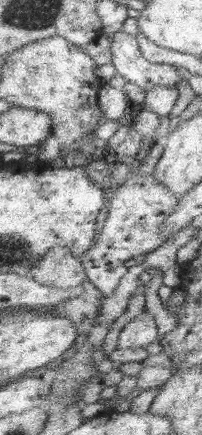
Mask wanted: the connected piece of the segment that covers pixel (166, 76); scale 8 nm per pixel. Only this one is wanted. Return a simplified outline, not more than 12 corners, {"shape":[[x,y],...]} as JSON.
{"shape":[[124,29],[109,39],[111,64],[146,93],[178,87],[179,67],[150,63]]}

